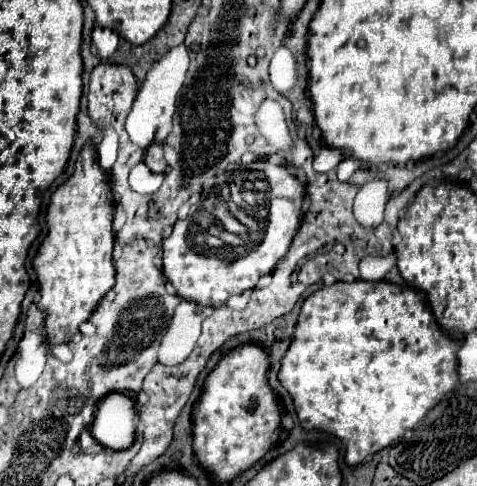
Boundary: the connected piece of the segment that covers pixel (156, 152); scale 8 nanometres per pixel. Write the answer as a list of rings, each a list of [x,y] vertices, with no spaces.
[[[154,144],[148,146],[146,154],[144,154],[144,164],[152,170],[152,172],[166,172],[168,164],[164,160],[164,146],[162,144]]]

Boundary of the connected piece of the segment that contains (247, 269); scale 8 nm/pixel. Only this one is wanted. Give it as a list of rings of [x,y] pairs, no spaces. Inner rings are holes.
[[[258,160],[254,164],[248,166],[250,170],[258,170],[262,172],[262,178],[268,182],[268,188],[270,188],[270,194],[268,194],[268,202],[276,202],[276,206],[270,206],[268,208],[268,228],[266,228],[266,236],[262,240],[262,244],[256,248],[256,250],[250,250],[250,254],[246,256],[228,256],[228,252],[224,252],[224,246],[218,244],[216,248],[214,246],[208,246],[204,236],[200,234],[200,240],[196,240],[196,234],[192,232],[192,222],[190,220],[178,220],[172,234],[162,242],[162,248],[164,248],[164,276],[166,280],[174,286],[176,294],[184,300],[190,300],[190,302],[196,302],[198,306],[206,308],[206,306],[222,306],[230,296],[234,294],[242,294],[246,290],[252,290],[256,288],[260,276],[264,274],[270,274],[276,266],[276,262],[280,258],[284,258],[284,254],[288,252],[288,246],[294,238],[294,234],[298,232],[300,224],[302,224],[302,204],[304,204],[304,184],[298,182],[296,176],[290,174],[290,170],[284,166],[284,164],[270,164],[268,160]]]

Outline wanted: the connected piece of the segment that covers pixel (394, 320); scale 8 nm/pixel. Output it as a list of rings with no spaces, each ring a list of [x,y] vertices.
[[[386,280],[336,282],[304,300],[292,344],[282,356],[278,380],[288,390],[302,428],[324,430],[340,438],[346,446],[346,464],[358,466],[382,448],[398,442],[444,394],[454,390],[458,384],[456,352],[460,344],[436,324],[422,292]]]

